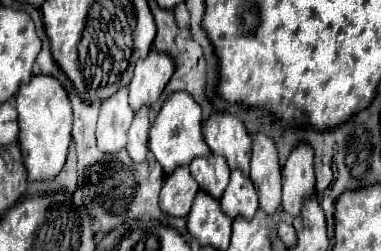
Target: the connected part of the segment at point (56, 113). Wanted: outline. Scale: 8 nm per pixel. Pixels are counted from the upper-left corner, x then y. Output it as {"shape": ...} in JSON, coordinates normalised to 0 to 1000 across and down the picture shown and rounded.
{"shape":[[[92,295],[45,367],[45,486],[50,486],[50,582],[76,717],[144,709],[176,629],[176,590],[186,566],[186,406],[165,335],[123,295]]]}

